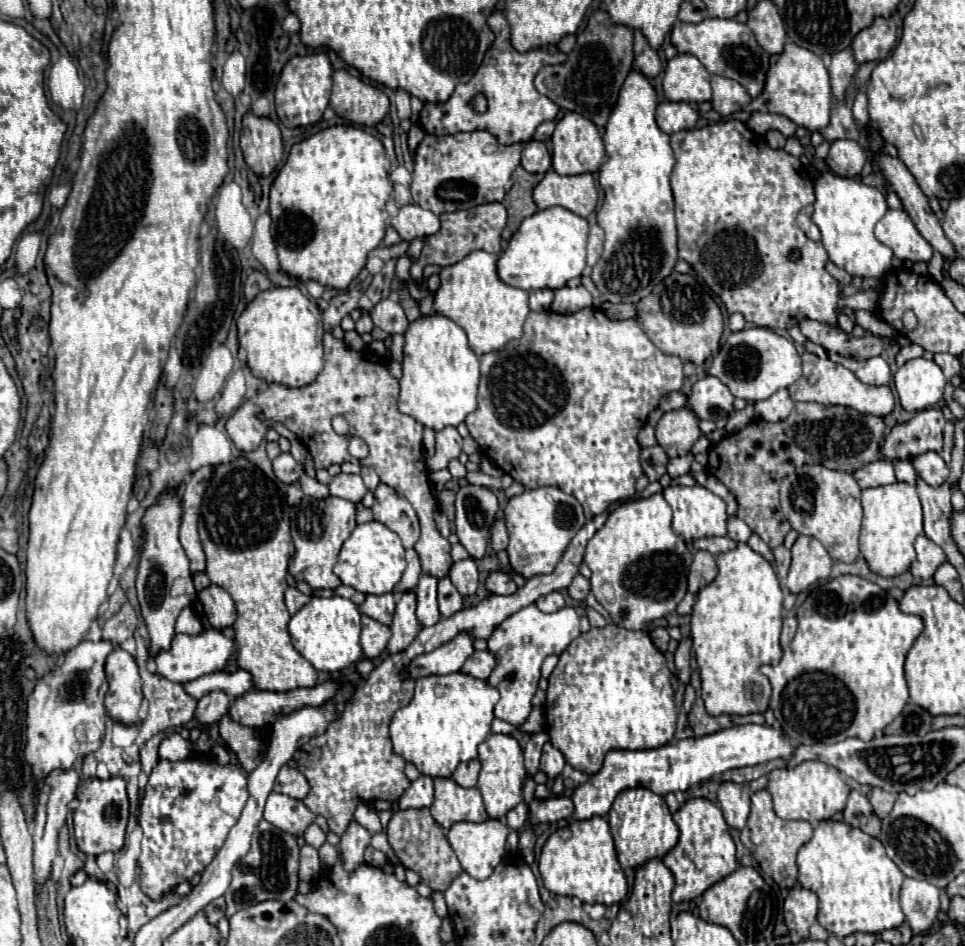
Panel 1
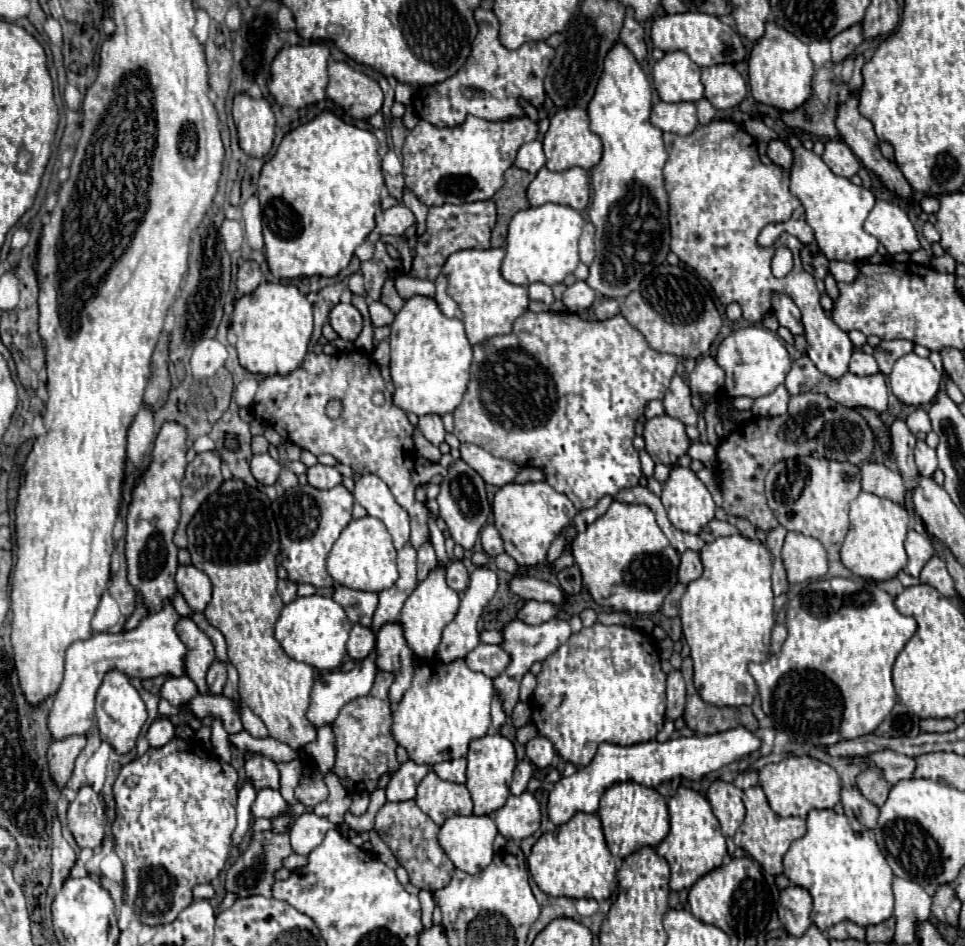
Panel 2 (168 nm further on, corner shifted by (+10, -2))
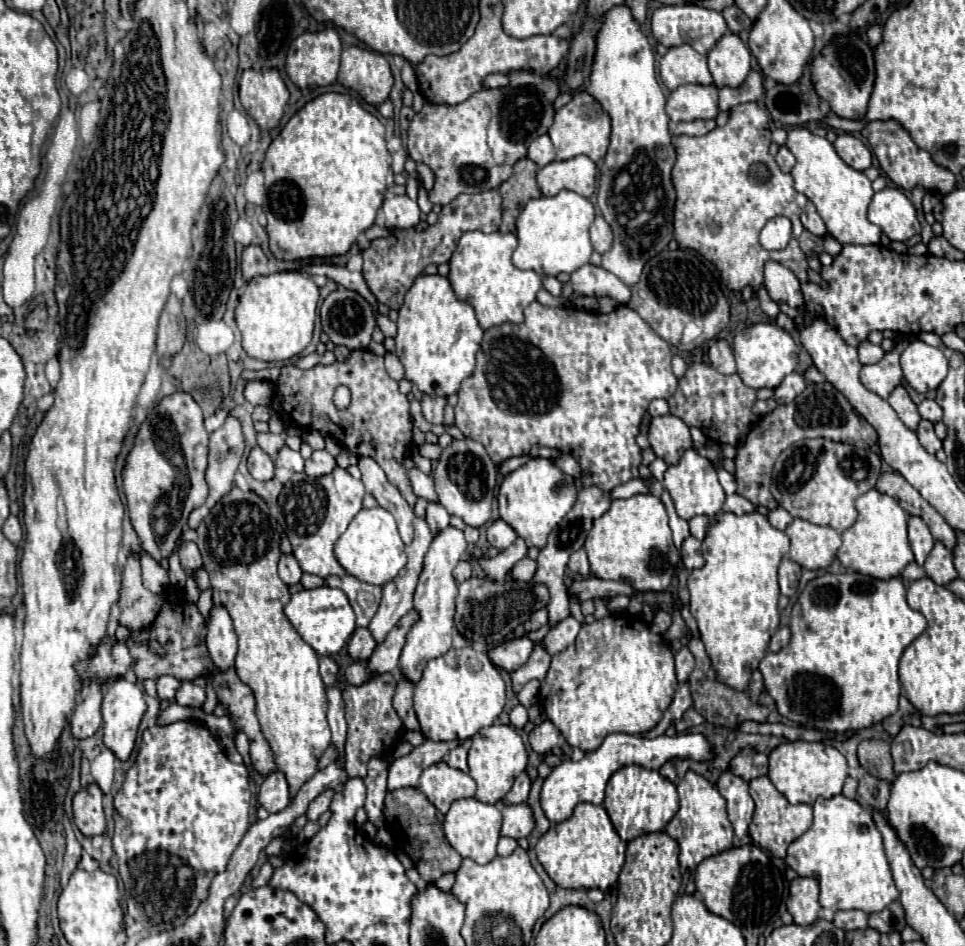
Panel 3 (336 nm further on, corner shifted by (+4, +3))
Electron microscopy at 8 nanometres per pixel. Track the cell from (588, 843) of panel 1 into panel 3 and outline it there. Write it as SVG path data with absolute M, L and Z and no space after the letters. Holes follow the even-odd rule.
M579 803L573 815L553 825L537 843L535 851L539 863L545 867L549 877L565 889L601 889L607 891L617 883L619 871L625 863L625 843L611 825L611 819L601 805Z

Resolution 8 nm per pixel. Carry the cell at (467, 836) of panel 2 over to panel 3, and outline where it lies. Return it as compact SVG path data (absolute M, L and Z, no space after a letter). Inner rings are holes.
M475 797L471 799L457 799L451 809L445 815L445 837L451 843L451 847L461 855L469 857L475 863L489 863L497 857L497 841L499 841L499 831L501 831L501 809L489 803L481 803Z

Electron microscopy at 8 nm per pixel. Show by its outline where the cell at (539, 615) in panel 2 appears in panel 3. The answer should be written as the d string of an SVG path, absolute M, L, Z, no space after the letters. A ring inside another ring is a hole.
M545 609L535 611L535 613L529 617L529 621L525 623L525 631L527 631L527 633L537 631L537 629L541 629L545 623L547 623L547 611L545 611Z

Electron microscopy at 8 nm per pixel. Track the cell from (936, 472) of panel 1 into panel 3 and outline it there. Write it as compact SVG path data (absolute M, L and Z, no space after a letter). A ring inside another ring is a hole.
M921 419L921 421L919 421L917 437L919 437L921 445L923 445L929 453L937 453L937 451L941 449L941 441L939 441L939 437L937 437L935 431L933 431L933 423L931 423L931 421L927 421L927 419Z

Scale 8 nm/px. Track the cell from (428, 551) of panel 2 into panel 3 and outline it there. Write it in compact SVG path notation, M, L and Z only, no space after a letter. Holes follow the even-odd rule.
M427 503L427 523L431 527L431 533L439 533L449 525L449 513L441 503Z

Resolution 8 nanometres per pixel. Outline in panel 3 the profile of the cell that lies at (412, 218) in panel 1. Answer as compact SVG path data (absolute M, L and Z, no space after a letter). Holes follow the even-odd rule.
M407 195L387 197L381 209L383 209L385 227L389 227L389 229L409 229L409 227L415 227L419 223L419 217L421 217L417 201L409 199Z

